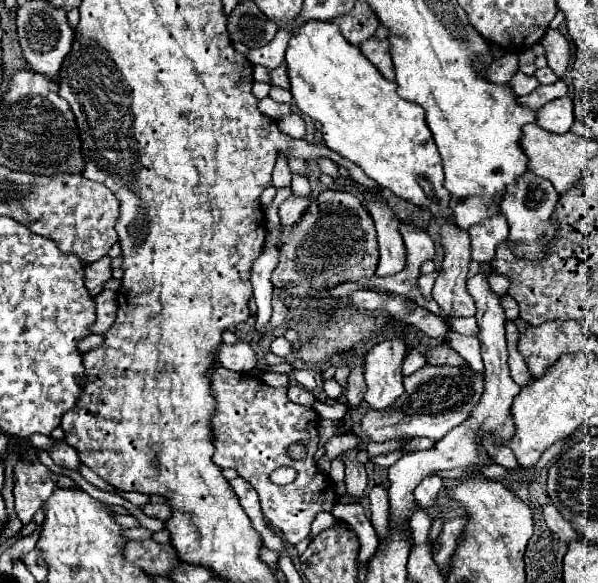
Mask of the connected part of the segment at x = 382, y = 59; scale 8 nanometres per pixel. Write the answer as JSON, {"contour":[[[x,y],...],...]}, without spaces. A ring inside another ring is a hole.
{"contour":[[[371,38],[371,40],[365,40],[359,48],[377,66],[377,70],[387,80],[393,80],[395,82],[395,64],[393,64],[393,58],[389,54],[389,42],[387,40]]]}

